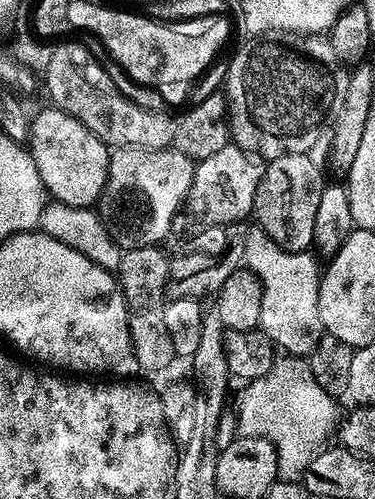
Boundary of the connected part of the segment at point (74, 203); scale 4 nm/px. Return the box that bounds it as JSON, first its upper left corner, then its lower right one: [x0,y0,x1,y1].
[27,107,110,209]

